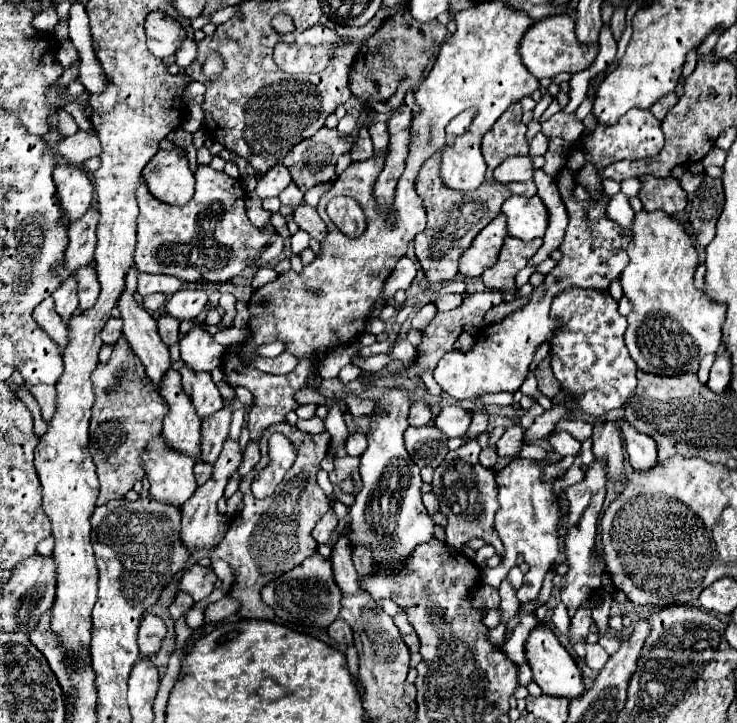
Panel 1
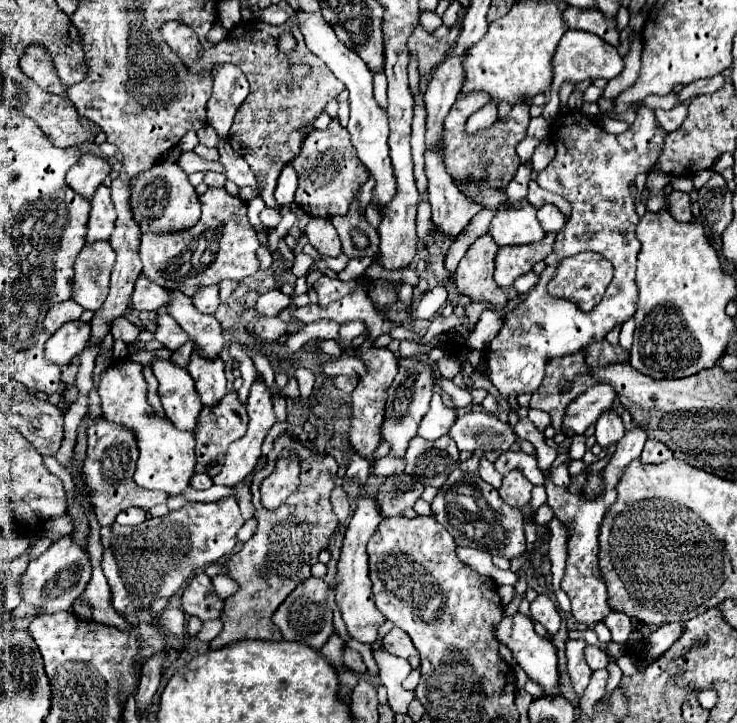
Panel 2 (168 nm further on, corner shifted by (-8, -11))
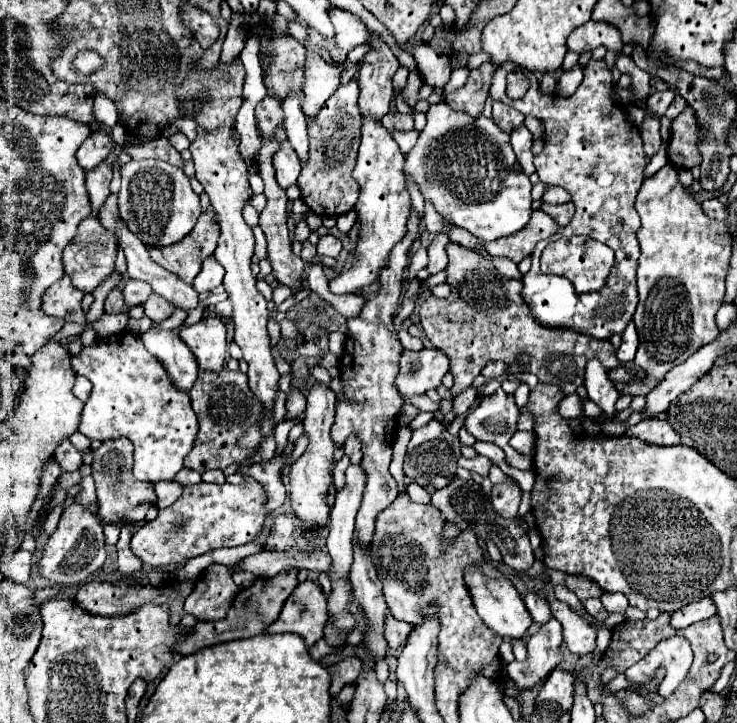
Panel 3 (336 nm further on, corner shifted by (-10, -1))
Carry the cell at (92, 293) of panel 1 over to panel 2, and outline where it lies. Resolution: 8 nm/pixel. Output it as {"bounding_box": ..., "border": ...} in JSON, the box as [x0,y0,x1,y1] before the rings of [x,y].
{"bounding_box":[71,241,115,311],"border":[[[109,241],[87,243],[75,259],[71,299],[83,309],[97,311],[109,293],[109,275],[115,263],[115,251]]]}

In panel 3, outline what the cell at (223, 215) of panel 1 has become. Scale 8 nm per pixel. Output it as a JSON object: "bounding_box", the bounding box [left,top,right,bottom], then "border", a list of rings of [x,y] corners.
{"bounding_box":[149,205,221,285],"border":[[[209,205],[209,211],[201,213],[197,225],[179,243],[167,247],[149,247],[151,259],[175,273],[187,285],[193,283],[195,275],[201,271],[203,261],[211,257],[217,249],[221,229],[217,223],[217,213]]]}

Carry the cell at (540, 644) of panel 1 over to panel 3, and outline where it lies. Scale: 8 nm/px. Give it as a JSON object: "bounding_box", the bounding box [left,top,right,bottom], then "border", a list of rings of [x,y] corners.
{"bounding_box":[467,563,533,641],"border":[[[485,563],[479,567],[471,567],[467,571],[467,587],[471,589],[471,597],[473,597],[479,617],[483,619],[483,623],[489,629],[493,629],[501,637],[519,639],[519,641],[523,639],[523,635],[531,627],[533,619],[525,607],[519,591],[513,587],[513,583],[509,579],[505,579],[491,563]]]}

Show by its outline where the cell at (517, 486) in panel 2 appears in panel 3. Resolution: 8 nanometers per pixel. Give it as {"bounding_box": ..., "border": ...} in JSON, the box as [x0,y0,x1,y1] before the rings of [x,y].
{"bounding_box":[491,481,521,517],"border":[[[507,481],[503,485],[493,485],[491,497],[493,497],[493,507],[497,513],[501,513],[503,517],[515,517],[517,507],[521,503],[521,485],[517,481]]]}

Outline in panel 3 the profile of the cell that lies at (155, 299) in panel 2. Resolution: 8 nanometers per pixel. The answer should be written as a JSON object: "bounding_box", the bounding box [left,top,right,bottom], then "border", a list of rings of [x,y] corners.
{"bounding_box":[123,279,153,307],"border":[[[129,279],[123,287],[123,297],[125,297],[127,307],[143,305],[151,293],[153,293],[151,285],[147,285],[145,281],[139,281],[139,279]]]}

